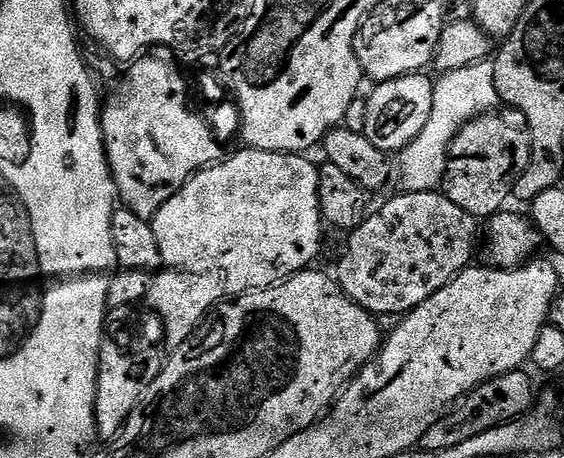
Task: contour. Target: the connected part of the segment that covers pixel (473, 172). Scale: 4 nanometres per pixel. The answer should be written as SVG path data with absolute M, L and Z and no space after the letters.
M507 107L497 108L490 113L484 113L472 121L467 121L458 131L452 145L448 148L448 166L444 172L442 192L450 199L450 203L458 203L462 211L466 211L477 219L489 219L508 205L508 197L513 196L516 181L526 171L532 154L532 136L526 115L522 111Z

